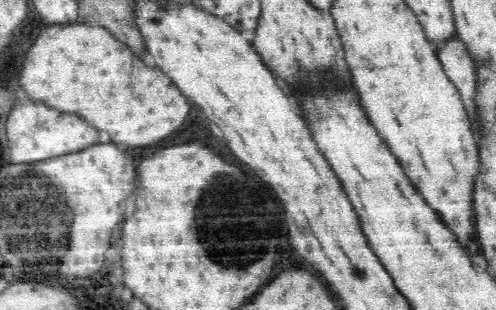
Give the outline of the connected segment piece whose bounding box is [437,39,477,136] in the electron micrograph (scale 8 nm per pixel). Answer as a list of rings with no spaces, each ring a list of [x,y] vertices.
[[[455,39],[450,42],[450,44],[446,44],[440,52],[437,52],[438,57],[442,61],[444,65],[444,70],[450,80],[456,85],[456,88],[460,91],[462,96],[462,100],[464,101],[464,105],[468,104],[468,112],[472,114],[472,127],[474,127],[474,136],[476,136],[477,132],[475,132],[475,114],[473,114],[473,94],[475,93],[475,72],[473,72],[473,64],[471,63],[471,58],[465,52],[465,47],[459,40]]]

